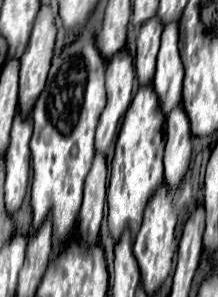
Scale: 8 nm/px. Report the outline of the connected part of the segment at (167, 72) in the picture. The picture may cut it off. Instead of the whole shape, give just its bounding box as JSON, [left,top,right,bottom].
[152,21,184,113]

